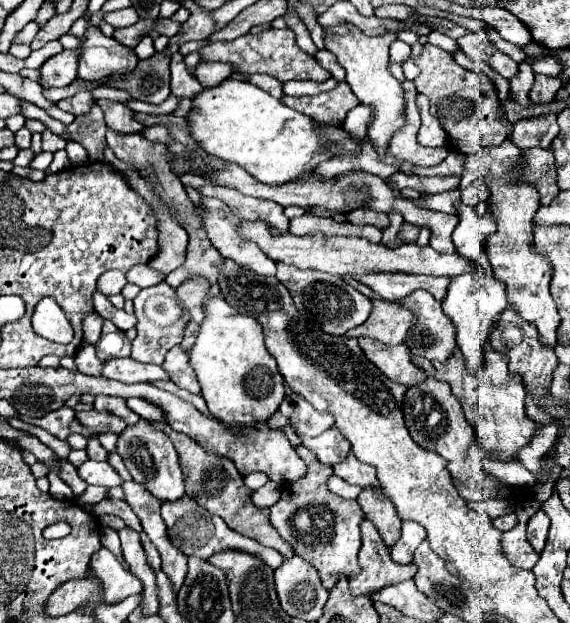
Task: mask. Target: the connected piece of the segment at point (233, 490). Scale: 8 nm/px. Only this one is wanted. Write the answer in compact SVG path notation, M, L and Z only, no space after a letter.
M152 423L156 429L160 427L174 443L178 455L180 455L180 465L184 471L184 481L186 481L186 491L190 497L196 499L196 503L200 503L206 511L220 515L224 519L224 523L238 531L244 537L256 539L258 543L276 549L284 559L290 559L294 555L292 547L288 543L284 543L284 539L280 539L280 535L276 533L276 529L270 525L268 521L268 509L258 509L252 505L250 495L252 491L244 485L242 475L238 473L238 469L234 467L234 463L230 459L218 457L218 455L208 455L196 441L192 441L190 437L170 429L166 423Z

